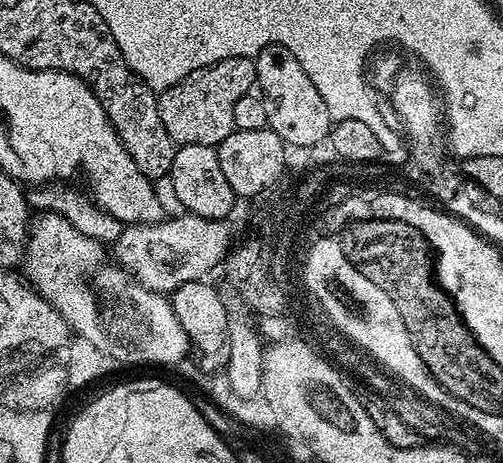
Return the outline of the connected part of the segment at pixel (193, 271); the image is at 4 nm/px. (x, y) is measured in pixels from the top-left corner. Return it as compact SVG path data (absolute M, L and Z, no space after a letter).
M193 215L181 216L174 217L171 221L163 219L147 225L127 225L123 228L117 241L113 242L112 253L117 264L121 265L123 269L130 270L137 276L141 285L147 285L155 293L169 295L184 283L203 280L207 275L210 275L206 273L212 272L221 261L223 264L231 252L229 225L231 222L229 220L209 221Z

